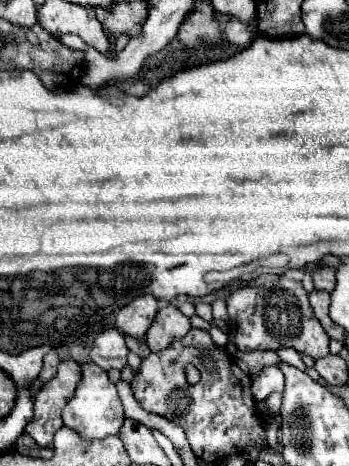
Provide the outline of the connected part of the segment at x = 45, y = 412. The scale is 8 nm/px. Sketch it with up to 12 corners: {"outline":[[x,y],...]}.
{"outline":[[69,359],[35,395],[25,427],[37,445],[51,447],[63,427],[61,411],[81,381]]}

